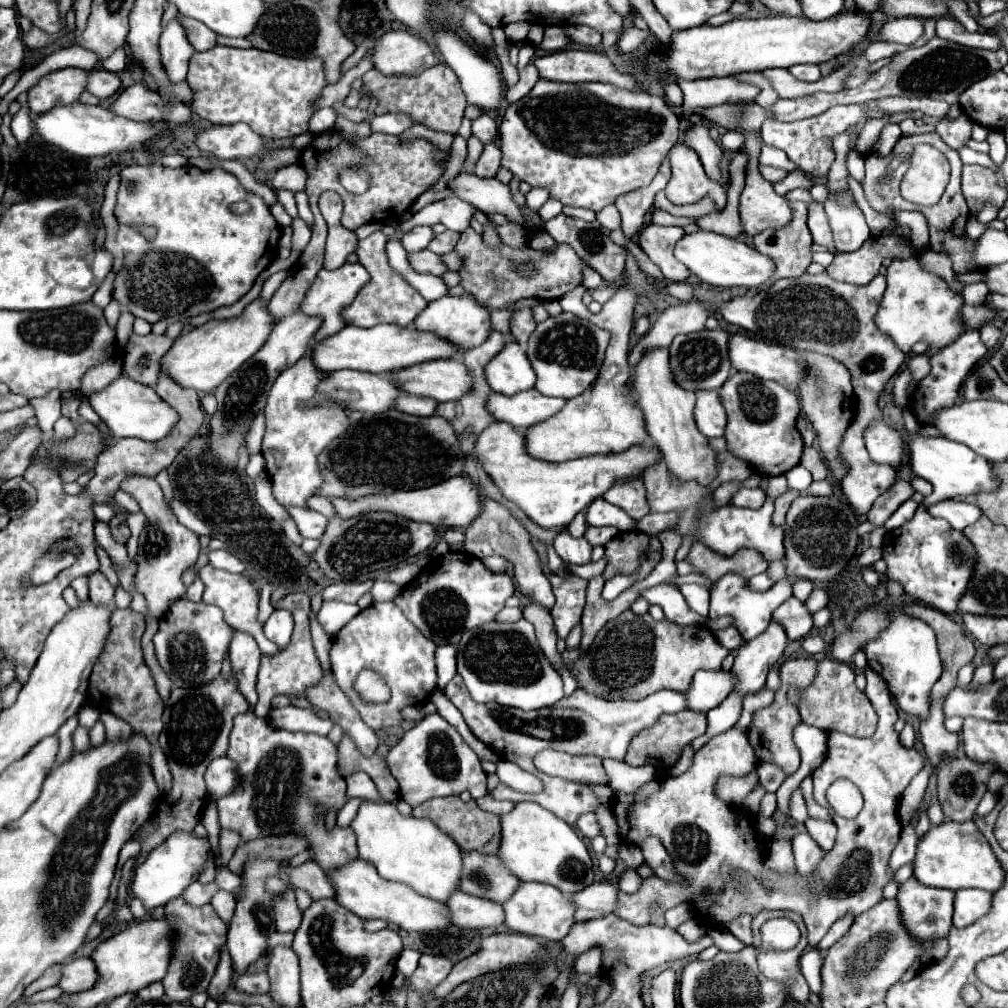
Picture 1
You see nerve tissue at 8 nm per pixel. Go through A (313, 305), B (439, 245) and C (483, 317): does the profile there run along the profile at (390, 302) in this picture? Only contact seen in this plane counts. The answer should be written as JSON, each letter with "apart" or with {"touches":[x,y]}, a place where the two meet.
{"A":{"touches":[357,292]},"B":"apart","C":{"touches":[419,313]}}

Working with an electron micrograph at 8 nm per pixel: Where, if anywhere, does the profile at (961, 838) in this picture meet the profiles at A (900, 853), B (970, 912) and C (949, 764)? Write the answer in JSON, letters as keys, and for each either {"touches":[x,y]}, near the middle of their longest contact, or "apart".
{"A":{"touches":[915,849]},"B":{"touches":[974,888]},"C":{"touches":[958,821]}}

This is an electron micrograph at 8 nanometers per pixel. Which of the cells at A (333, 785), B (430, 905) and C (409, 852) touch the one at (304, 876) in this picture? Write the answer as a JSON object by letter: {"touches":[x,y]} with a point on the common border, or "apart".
{"A":{"touches":[317,863]},"B":{"touches":[330,882]},"C":"apart"}

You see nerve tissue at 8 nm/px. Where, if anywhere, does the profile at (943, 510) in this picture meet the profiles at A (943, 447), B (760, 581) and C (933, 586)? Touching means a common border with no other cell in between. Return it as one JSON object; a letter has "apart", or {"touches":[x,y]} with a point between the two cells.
{"A":{"touches":[938,501]},"B":"apart","C":{"touches":[943,519]}}

